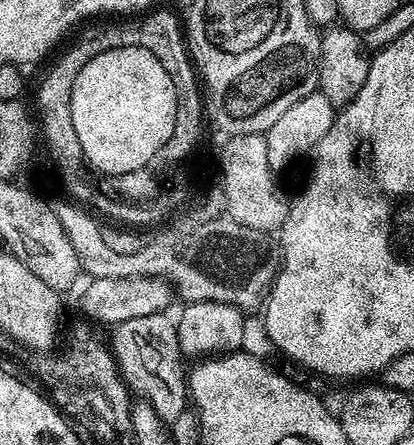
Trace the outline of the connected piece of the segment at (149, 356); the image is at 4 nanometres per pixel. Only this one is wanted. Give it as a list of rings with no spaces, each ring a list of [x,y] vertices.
[[[167,311],[154,312],[145,316],[130,318],[111,329],[110,347],[120,374],[129,389],[141,392],[143,403],[149,404],[166,422],[174,421],[189,407],[188,382],[185,357],[180,350],[175,319]]]

